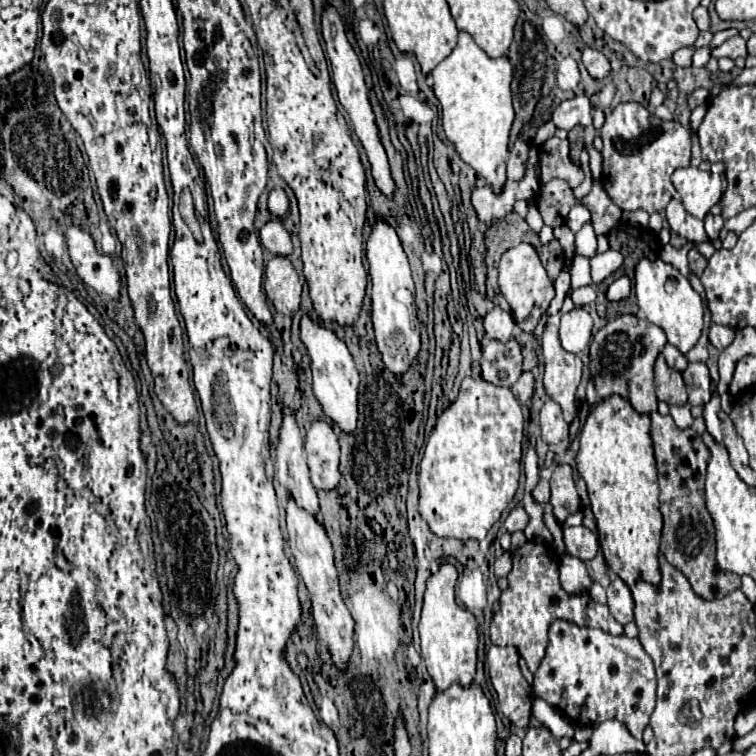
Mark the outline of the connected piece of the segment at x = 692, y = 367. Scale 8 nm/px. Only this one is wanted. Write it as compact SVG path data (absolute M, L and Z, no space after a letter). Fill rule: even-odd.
M688 363L688 369L682 373L686 389L688 389L688 403L690 405L704 405L710 401L710 373L706 363Z

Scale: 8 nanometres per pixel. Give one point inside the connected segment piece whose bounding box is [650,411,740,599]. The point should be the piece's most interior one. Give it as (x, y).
(688, 536)

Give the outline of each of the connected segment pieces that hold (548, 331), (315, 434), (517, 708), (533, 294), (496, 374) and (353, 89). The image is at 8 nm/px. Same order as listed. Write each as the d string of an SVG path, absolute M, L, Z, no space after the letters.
M550 315L542 333L544 353L544 387L546 393L562 407L566 423L576 417L576 387L582 377L582 361L578 355L562 349L558 339L560 315Z
M318 419L306 433L306 455L310 467L310 479L316 489L334 489L340 481L338 437L330 421Z
M492 645L486 653L486 663L502 713L516 727L528 727L534 695L530 683L524 679L518 667L516 647Z
M520 243L502 255L498 285L500 285L500 291L512 309L514 317L516 317L518 327L528 333L534 333L540 317L546 313L546 309L554 297L554 287L552 287L552 283L546 275L546 269L544 269L544 265L532 245Z
M510 339L508 343L488 341L482 349L480 357L482 367L482 379L492 385L510 387L518 381L522 373L522 353L520 345Z
M326 5L324 11L322 11L322 37L326 41L326 57L330 59L330 65L332 65L332 83L338 91L338 99L342 103L342 107L348 111L350 115L350 121L352 121L352 127L354 127L354 133L358 135L358 139L362 141L366 153L368 153L368 161L372 163L372 177L378 185L378 189L392 197L392 191L394 191L394 181L390 177L390 165L388 165L388 157L386 157L386 151L380 143L380 137L378 137L378 127L374 123L374 113L372 113L372 107L370 107L370 101L368 101L368 89L366 89L366 83L364 83L364 73L362 73L362 67L360 67L360 61L352 49L352 45L348 43L346 39L346 31L344 31L344 23L336 11L334 5Z

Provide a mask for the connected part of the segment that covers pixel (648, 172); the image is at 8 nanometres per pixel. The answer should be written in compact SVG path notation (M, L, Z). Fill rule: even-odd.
M620 103L604 121L600 129L600 137L604 141L602 149L602 183L608 197L622 209L622 211L638 211L644 209L648 213L662 213L668 201L674 197L674 185L670 175L678 167L690 165L690 131L682 127L678 121L662 121L650 109L642 107L640 103Z

